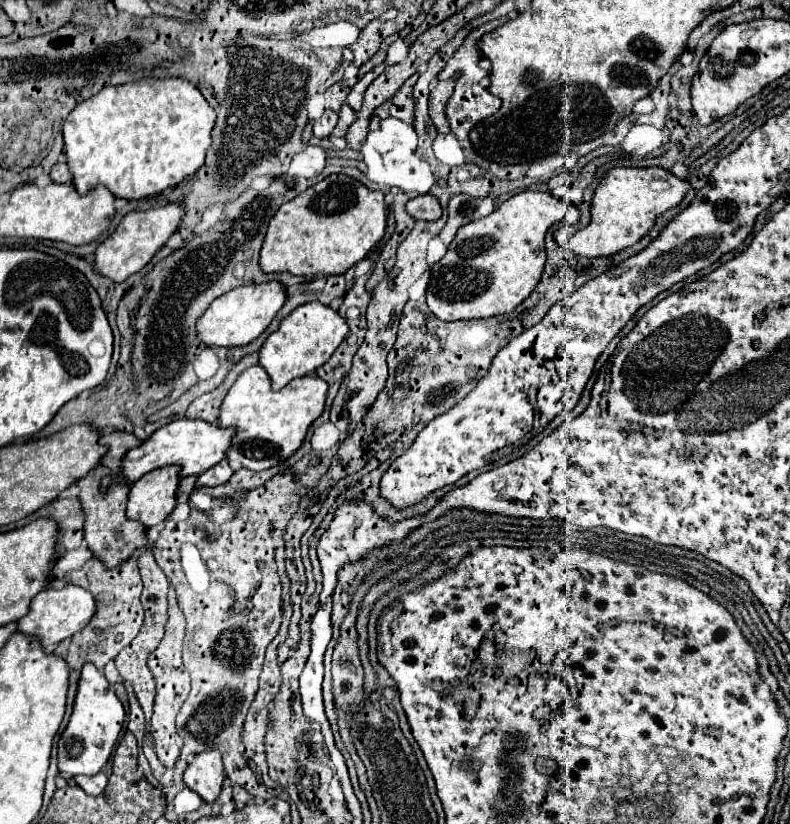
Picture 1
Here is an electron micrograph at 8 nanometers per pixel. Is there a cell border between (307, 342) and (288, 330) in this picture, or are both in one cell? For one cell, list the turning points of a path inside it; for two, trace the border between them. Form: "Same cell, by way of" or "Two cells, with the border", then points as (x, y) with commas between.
Same cell, by way of (298, 336)

